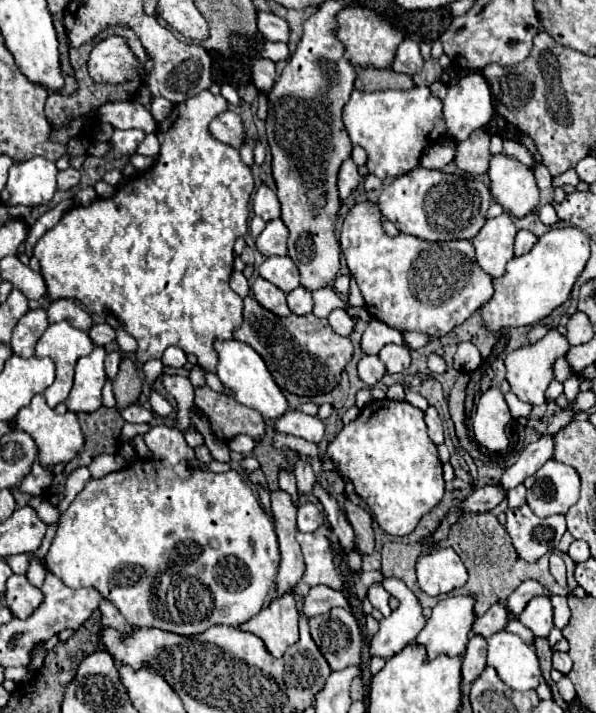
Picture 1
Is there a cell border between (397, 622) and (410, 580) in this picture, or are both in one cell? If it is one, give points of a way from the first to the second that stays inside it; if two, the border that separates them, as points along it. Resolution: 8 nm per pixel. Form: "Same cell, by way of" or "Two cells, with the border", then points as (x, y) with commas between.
Two cells, with the border (385, 577), (398, 578), (405, 582), (407, 588), (419, 599), (426, 619)

